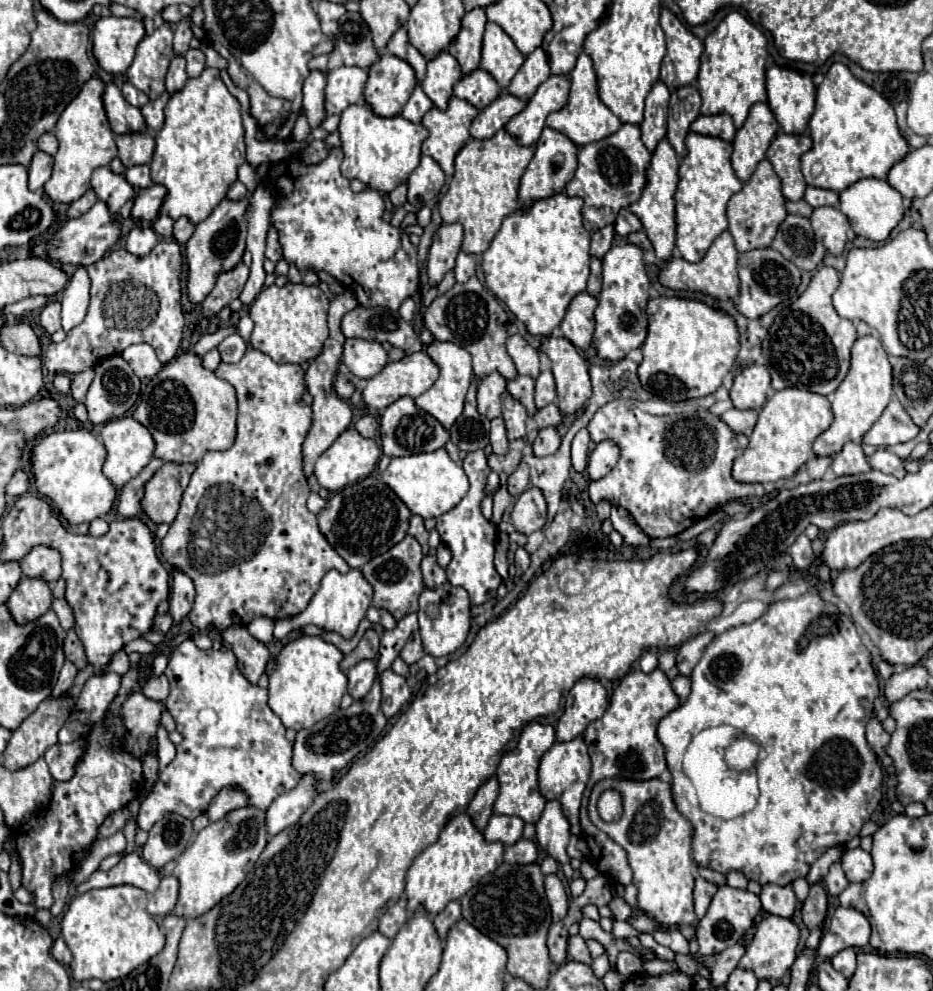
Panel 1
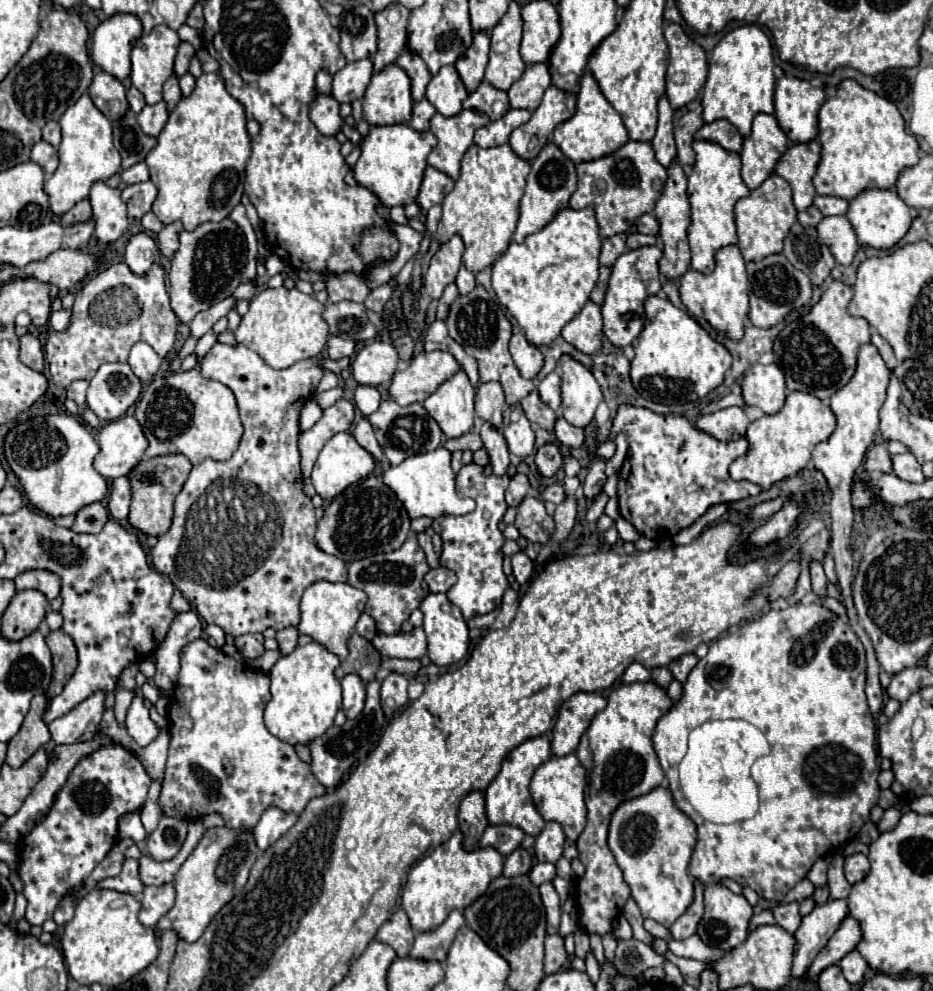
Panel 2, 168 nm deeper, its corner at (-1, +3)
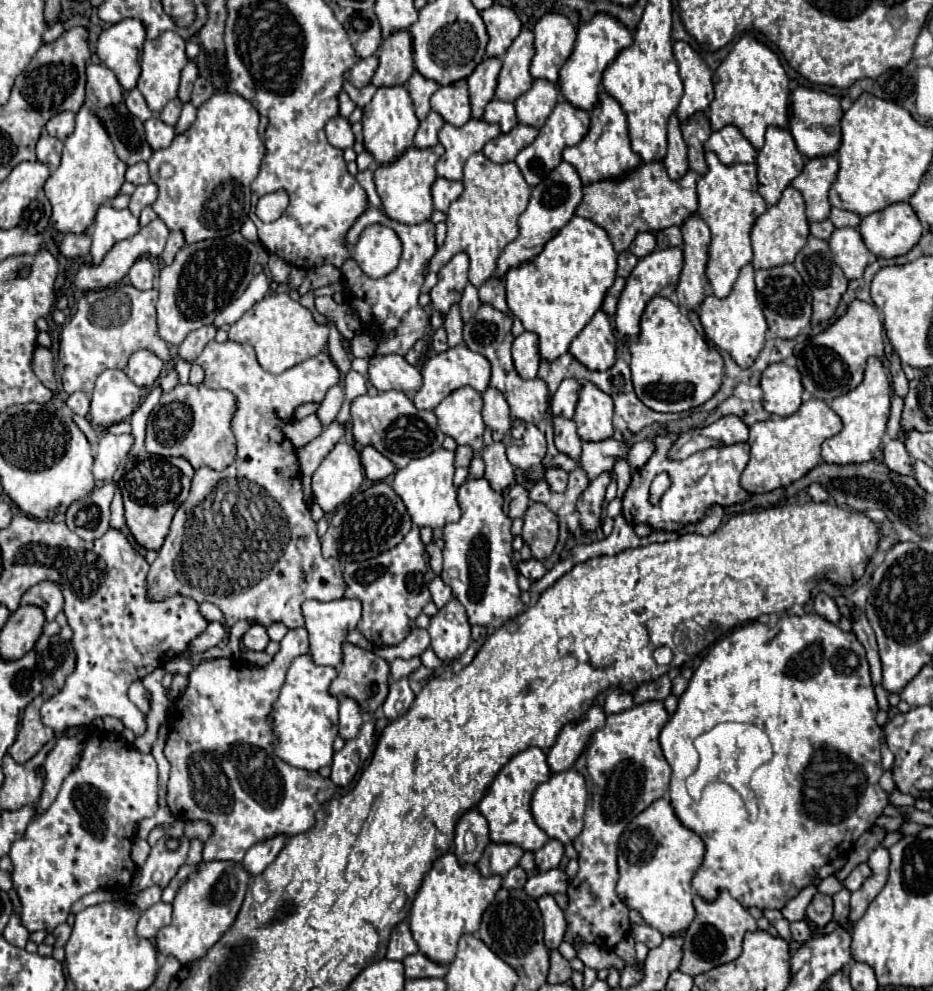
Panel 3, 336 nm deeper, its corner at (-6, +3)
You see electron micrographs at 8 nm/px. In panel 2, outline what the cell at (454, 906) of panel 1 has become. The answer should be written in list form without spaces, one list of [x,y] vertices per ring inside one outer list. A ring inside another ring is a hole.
[[[454,910],[450,912],[450,916],[436,928],[430,932],[420,932],[414,940],[414,946],[410,950],[412,958],[428,958],[428,960],[436,960],[436,962],[444,962],[444,958],[448,956],[452,938],[456,936],[456,930],[464,926],[464,916],[462,912]]]

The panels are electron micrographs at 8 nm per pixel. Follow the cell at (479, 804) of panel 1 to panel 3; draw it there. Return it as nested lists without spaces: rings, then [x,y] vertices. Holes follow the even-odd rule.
[[[471,808],[457,822],[457,830],[455,830],[455,854],[457,854],[457,858],[461,858],[461,862],[473,862],[475,864],[481,858],[481,854],[483,854],[483,850],[485,850],[487,844],[489,844],[487,820],[485,820],[485,816],[477,808]],[[467,830],[475,832],[475,836],[477,836],[477,848],[475,848],[473,854],[465,852],[463,836],[465,836]]]

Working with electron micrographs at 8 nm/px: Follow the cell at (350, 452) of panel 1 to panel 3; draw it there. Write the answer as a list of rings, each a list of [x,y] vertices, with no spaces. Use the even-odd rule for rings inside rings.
[[[337,442],[313,474],[313,500],[323,512],[333,512],[337,504],[345,502],[355,490],[359,490],[363,478],[365,472],[359,450],[347,442]]]

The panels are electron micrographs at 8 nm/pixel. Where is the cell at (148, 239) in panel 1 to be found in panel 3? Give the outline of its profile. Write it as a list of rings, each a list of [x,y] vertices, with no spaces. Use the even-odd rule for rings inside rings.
[[[143,256],[139,258],[131,270],[129,270],[129,282],[137,288],[137,290],[149,290],[155,286],[155,280],[157,280],[157,268],[153,264],[151,258]]]

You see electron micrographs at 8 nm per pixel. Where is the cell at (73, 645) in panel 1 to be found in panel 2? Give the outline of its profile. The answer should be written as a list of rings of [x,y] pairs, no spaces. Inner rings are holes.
[[[62,630],[48,632],[46,638],[48,638],[48,648],[52,652],[52,670],[54,670],[52,684],[48,686],[46,694],[48,694],[48,698],[54,698],[62,692],[64,684],[74,674],[74,670],[78,666],[78,656],[76,656],[76,646],[74,646],[72,638],[68,634],[64,634]]]

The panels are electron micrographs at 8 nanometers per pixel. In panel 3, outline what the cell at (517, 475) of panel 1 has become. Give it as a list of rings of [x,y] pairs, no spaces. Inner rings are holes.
[[[513,484],[507,494],[505,494],[505,504],[503,504],[503,510],[509,518],[521,518],[525,514],[525,510],[529,508],[529,490],[521,484]]]

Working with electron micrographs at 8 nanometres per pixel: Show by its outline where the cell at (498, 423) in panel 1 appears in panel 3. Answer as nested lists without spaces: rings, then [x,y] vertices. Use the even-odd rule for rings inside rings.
[[[485,430],[485,446],[481,450],[481,456],[485,460],[485,478],[489,478],[491,486],[495,490],[507,490],[515,482],[515,472],[511,462],[505,454],[505,444],[495,442],[491,438],[491,430]]]

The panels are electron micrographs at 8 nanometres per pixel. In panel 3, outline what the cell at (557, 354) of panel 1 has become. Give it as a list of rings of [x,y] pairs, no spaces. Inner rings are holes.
[[[583,382],[575,408],[575,424],[581,440],[603,440],[613,436],[613,400],[593,382]]]

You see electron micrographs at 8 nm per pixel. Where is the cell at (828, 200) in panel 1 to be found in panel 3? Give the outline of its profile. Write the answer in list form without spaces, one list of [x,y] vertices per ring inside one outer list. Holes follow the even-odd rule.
[[[831,208],[829,220],[835,224],[835,228],[841,228],[841,226],[853,226],[853,228],[857,228],[859,222],[861,222],[861,216],[855,214],[855,212],[849,212],[849,210]]]

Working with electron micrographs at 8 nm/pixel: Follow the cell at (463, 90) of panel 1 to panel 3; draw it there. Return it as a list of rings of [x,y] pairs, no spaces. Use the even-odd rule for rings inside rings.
[[[493,98],[487,106],[485,106],[485,114],[483,114],[485,122],[497,122],[501,124],[501,130],[511,130],[517,124],[517,116],[515,116],[515,106],[513,102],[503,102]]]

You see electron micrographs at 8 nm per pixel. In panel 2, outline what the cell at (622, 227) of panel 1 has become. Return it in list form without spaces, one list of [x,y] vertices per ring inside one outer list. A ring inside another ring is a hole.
[[[644,214],[644,216],[640,216],[640,218],[636,220],[636,230],[638,230],[638,232],[642,232],[642,234],[658,236],[660,226],[658,226],[656,216],[654,216],[654,214]]]

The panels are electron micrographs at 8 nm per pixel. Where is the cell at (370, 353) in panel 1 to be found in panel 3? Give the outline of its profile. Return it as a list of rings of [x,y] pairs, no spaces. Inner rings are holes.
[[[385,354],[369,360],[369,380],[377,390],[415,392],[421,386],[421,372],[403,356]]]

